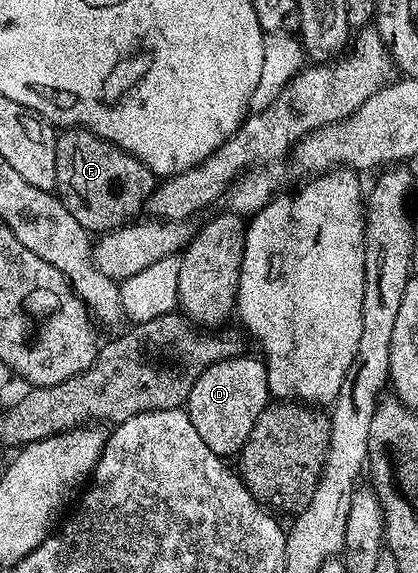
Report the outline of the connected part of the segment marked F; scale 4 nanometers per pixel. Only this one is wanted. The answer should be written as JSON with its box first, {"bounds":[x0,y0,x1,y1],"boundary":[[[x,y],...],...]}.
{"bounds":[55,128,159,232],"boundary":[[[65,128],[56,135],[55,148],[55,176],[57,177],[57,184],[55,193],[60,198],[62,204],[67,208],[67,212],[71,212],[71,216],[75,216],[75,220],[79,220],[79,224],[83,224],[83,228],[90,232],[104,232],[106,230],[118,230],[121,226],[128,226],[130,222],[134,221],[138,217],[137,214],[140,210],[146,209],[149,197],[157,189],[159,182],[150,170],[141,163],[140,160],[134,155],[129,154],[123,148],[119,148],[115,144],[111,144],[107,140],[103,140],[97,134],[92,134],[89,130],[83,130],[80,128]]]}

